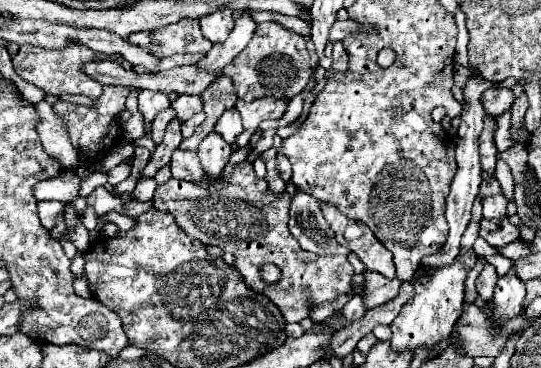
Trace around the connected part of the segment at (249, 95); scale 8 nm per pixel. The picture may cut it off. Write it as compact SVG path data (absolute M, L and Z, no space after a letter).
M262 22L258 24L254 38L246 46L246 50L242 50L242 54L238 54L238 58L234 58L234 62L230 62L222 70L222 74L232 78L238 98L244 102L252 102L262 94L274 94L274 98L292 98L304 90L306 82L312 76L306 40L276 22Z

